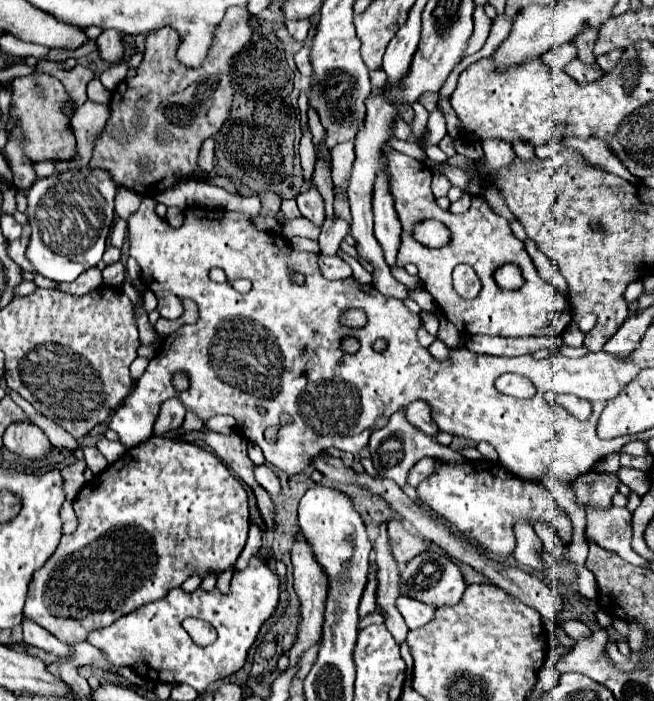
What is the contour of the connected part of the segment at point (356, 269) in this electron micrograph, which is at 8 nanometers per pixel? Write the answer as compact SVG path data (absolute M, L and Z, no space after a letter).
M339 251L337 255L352 267L352 276L355 280L361 284L369 284L372 282L372 274L363 269L358 259L345 254L343 251Z

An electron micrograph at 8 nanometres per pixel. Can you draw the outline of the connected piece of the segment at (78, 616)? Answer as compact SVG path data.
M151 437L145 443L141 443L139 447L127 449L119 461L111 463L103 473L95 475L95 479L85 483L85 487L79 491L79 495L73 501L73 509L75 509L79 525L77 525L73 535L61 537L59 547L49 557L49 561L39 571L35 571L35 575L29 583L27 603L25 603L25 611L23 611L25 619L31 619L37 625L45 627L49 633L53 633L59 641L63 641L67 645L75 645L79 641L85 641L93 629L101 629L101 627L107 627L109 623L115 623L121 615L127 615L127 613L139 609L143 603L163 599L163 595L167 595L167 591L179 587L187 577L191 577L195 573L205 577L209 571L217 571L217 573L225 571L227 567L231 567L237 561L239 553L243 551L245 541L247 541L247 531L249 531L247 491L231 475L231 471L213 453L209 453L197 445L191 445L191 443L181 443L181 441L163 439L163 437Z

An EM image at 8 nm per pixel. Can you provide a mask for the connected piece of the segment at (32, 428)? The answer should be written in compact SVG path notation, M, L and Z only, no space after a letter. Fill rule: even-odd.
M13 423L3 435L3 445L21 459L43 461L51 455L53 445L47 435L33 423Z

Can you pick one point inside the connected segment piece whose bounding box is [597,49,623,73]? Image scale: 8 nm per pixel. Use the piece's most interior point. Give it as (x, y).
(609, 60)

